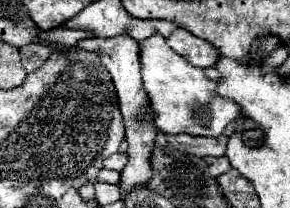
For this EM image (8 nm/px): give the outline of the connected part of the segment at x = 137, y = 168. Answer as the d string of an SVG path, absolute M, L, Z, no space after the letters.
M117 35L117 37L87 37L83 41L77 41L79 49L85 51L95 51L105 69L109 71L115 89L117 89L117 99L119 99L119 107L123 113L123 121L125 121L125 135L127 135L127 143L129 143L129 151L127 151L127 165L121 173L121 191L129 191L137 185L145 185L149 181L151 175L151 149L153 149L153 141L157 135L157 127L153 125L153 119L149 119L149 99L147 93L141 85L141 63L137 61L137 41L133 41L129 35Z

